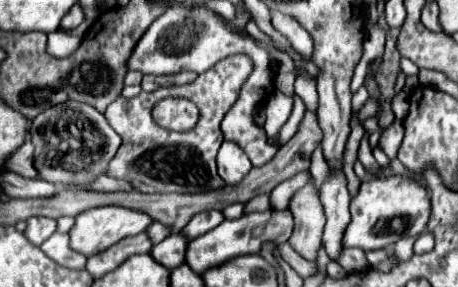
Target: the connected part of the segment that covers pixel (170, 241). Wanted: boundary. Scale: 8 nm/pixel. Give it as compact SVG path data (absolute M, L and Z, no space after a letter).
M171 234L167 236L163 242L159 242L157 246L153 246L151 250L151 256L163 264L165 268L173 270L177 268L179 264L185 262L185 250L187 250L187 244L189 244L189 238L185 234Z

